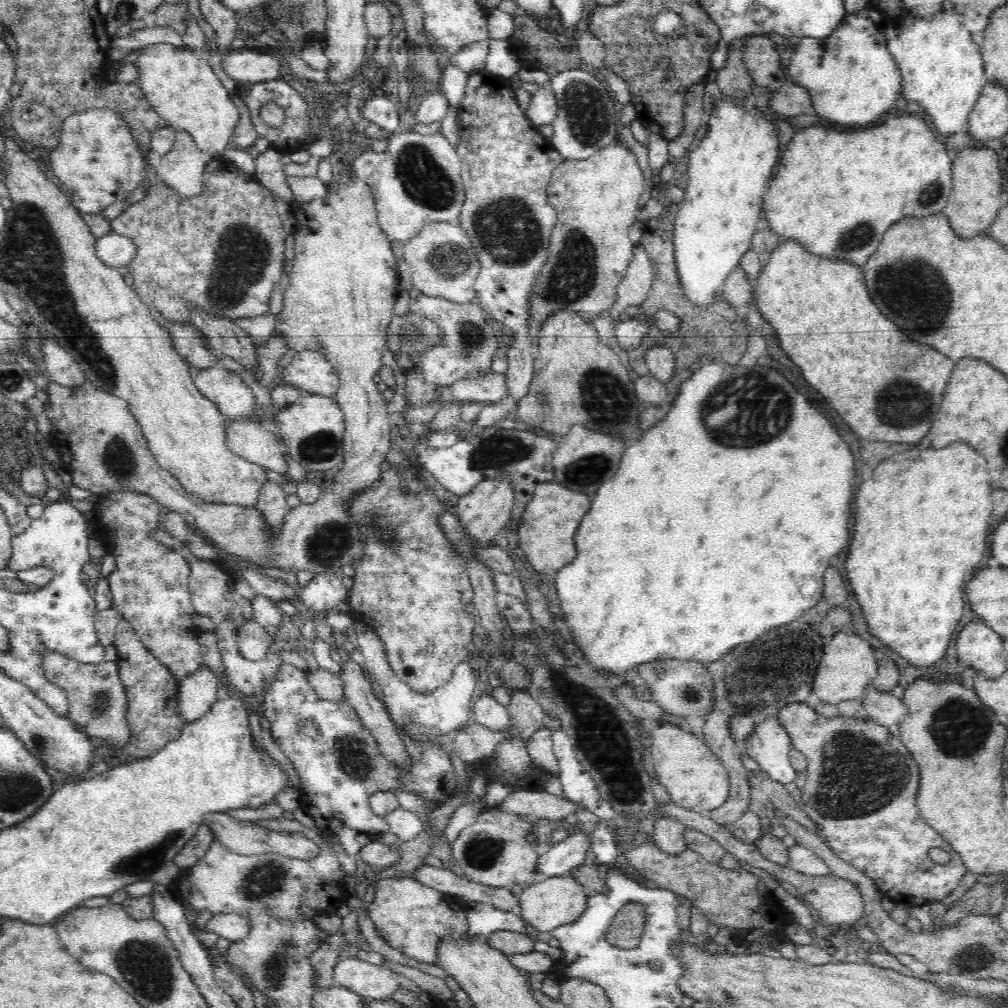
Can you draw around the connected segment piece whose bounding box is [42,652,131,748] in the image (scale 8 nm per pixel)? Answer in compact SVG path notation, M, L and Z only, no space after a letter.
M61 652L42 654L43 670L46 677L56 687L66 691L69 707L67 718L77 725L87 736L101 738L103 743L122 748L131 737L126 720L128 699L125 686L118 673L118 662L78 663Z

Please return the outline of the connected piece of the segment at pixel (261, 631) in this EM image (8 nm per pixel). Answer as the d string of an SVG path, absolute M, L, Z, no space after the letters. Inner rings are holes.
M254 620L246 621L236 630L240 654L251 661L262 660L273 643L272 635Z

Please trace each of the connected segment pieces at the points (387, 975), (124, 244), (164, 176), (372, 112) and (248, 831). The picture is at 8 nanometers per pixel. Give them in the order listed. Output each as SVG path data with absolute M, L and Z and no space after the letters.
M355 957L341 959L333 968L333 980L335 986L344 987L351 992L358 993L362 998L374 1000L389 1000L391 994L400 987L397 975L381 965L374 965Z
M114 231L101 236L95 244L97 257L110 268L127 265L133 260L136 249L132 240Z
M177 131L174 146L155 168L156 180L166 183L181 198L200 195L204 171L214 157L200 150L186 131Z
M379 95L362 103L362 116L368 122L374 122L380 126L383 135L388 132L397 132L400 124L399 105L390 96Z
M210 812L203 816L203 822L208 825L214 838L220 841L223 848L235 852L237 855L250 856L278 853L288 858L310 861L319 854L318 845L308 837L301 838L292 832L287 833L284 830L267 829L264 826L258 826L252 821L240 821L230 817L225 812Z

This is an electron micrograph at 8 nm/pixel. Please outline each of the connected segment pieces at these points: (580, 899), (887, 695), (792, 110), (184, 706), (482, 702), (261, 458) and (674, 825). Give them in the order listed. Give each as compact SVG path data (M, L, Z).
M570 874L562 877L545 879L539 884L525 884L524 891L519 896L520 906L517 911L528 925L538 932L551 933L554 928L571 924L586 911L588 895L582 885Z
M872 684L862 694L861 703L868 716L882 726L899 724L907 717L908 707L890 692L878 692Z
M787 82L773 92L769 106L774 114L785 117L815 114L809 92L792 82Z
M207 666L179 681L178 715L187 722L202 718L217 700L218 684L218 677Z
M487 691L482 693L472 706L474 723L486 726L489 733L504 732L509 727L508 709L505 705L498 703L498 700Z
M257 418L227 419L226 445L242 459L289 479L284 448L276 435L262 428Z
M661 816L652 822L655 824L653 839L658 850L670 856L682 854L686 849L683 834L688 828L685 824L671 818L661 818Z

